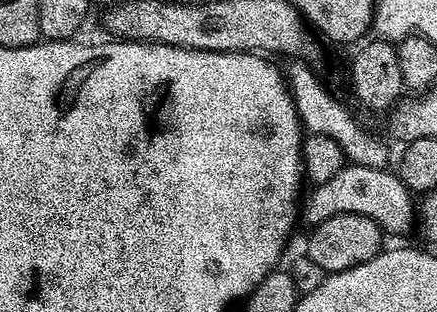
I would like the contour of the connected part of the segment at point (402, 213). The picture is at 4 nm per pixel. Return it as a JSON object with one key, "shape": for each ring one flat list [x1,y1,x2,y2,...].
{"shape":[[348,163,335,177,329,178,329,182,321,182,310,190,312,192,308,196,306,193,301,204,301,220,307,226,325,222,337,214,361,214,365,218,373,218,388,237,403,236,410,228,416,227,416,201,411,201,412,193,390,167,374,168]]}

